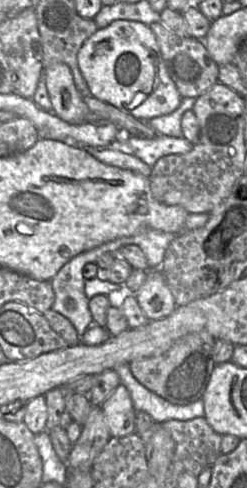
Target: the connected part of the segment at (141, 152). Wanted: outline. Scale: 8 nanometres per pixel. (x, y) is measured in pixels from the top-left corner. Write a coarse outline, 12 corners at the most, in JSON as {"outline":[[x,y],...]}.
{"outline":[[130,136],[124,144],[150,167],[194,146],[183,136]]}

